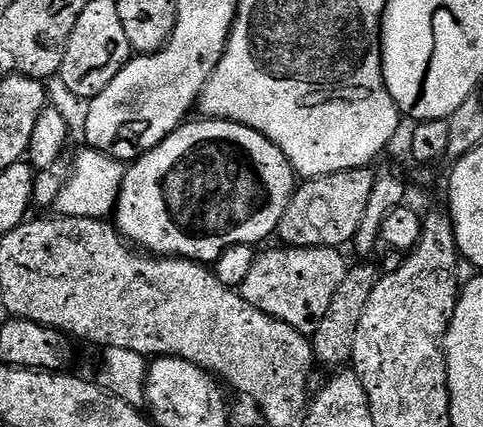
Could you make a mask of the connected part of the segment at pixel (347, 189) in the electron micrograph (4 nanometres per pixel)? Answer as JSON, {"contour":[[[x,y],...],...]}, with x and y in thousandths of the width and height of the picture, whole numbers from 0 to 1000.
{"contour":[[[741,389],[629,424],[598,468],[598,487],[590,487],[590,506],[578,518],[573,557],[586,564],[580,569],[594,581],[716,578],[716,567],[720,574],[733,560],[756,506],[764,450],[772,450],[778,415],[778,400]]]}

